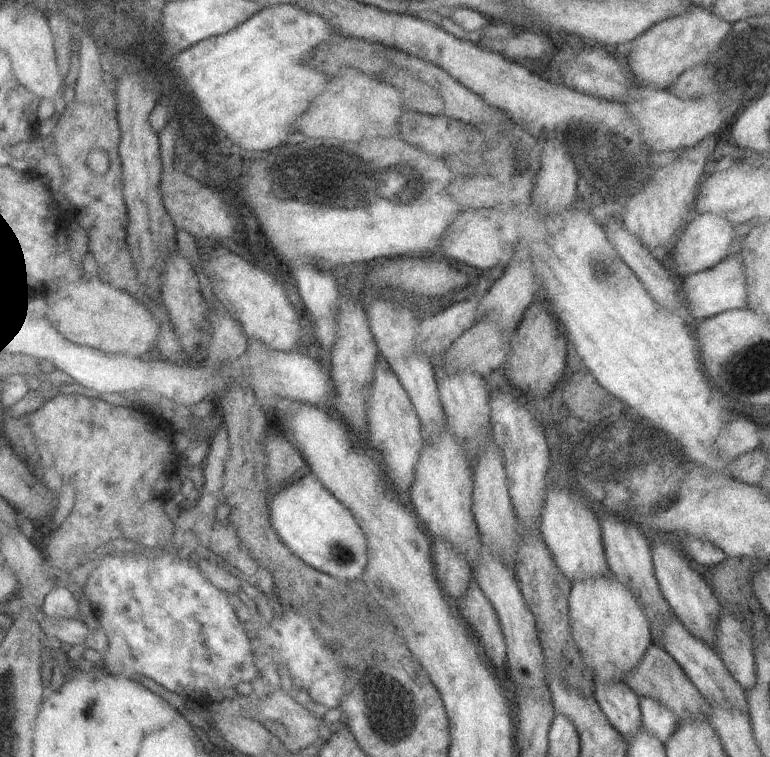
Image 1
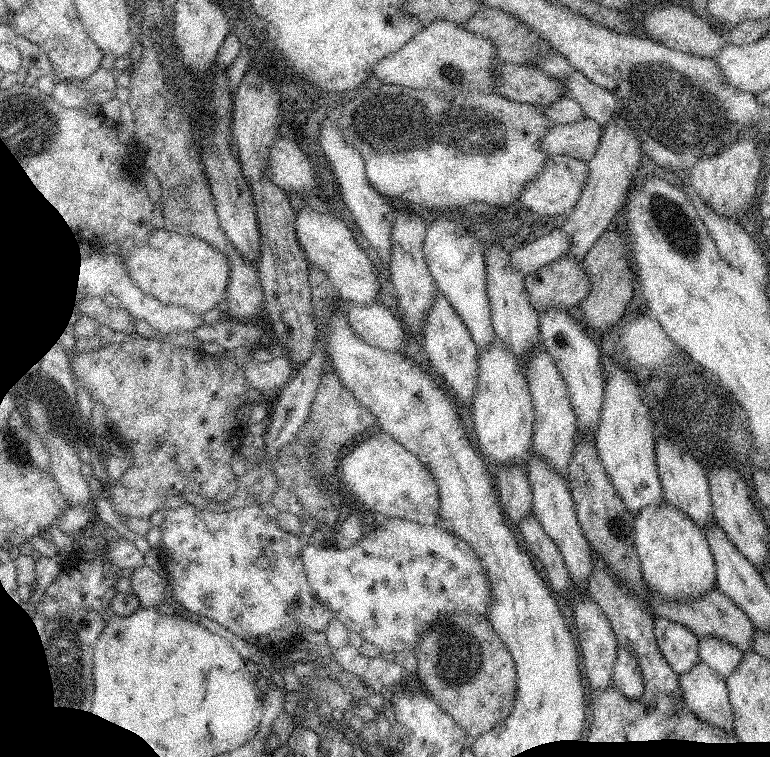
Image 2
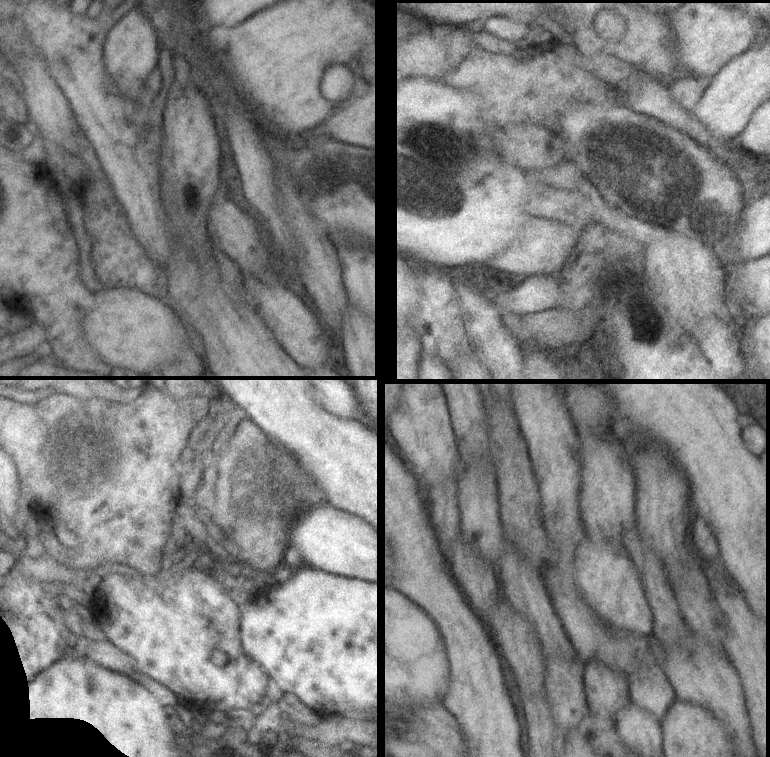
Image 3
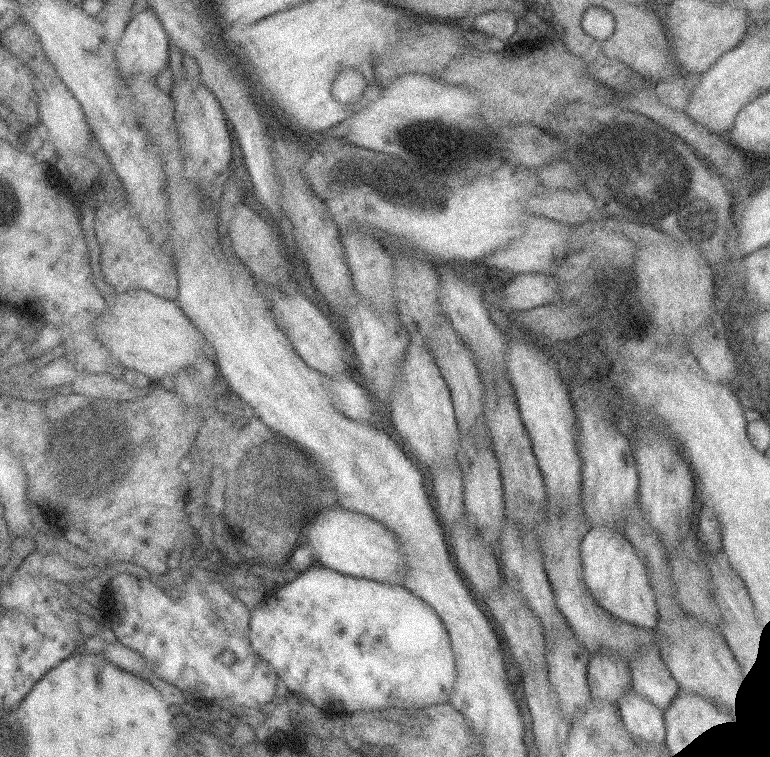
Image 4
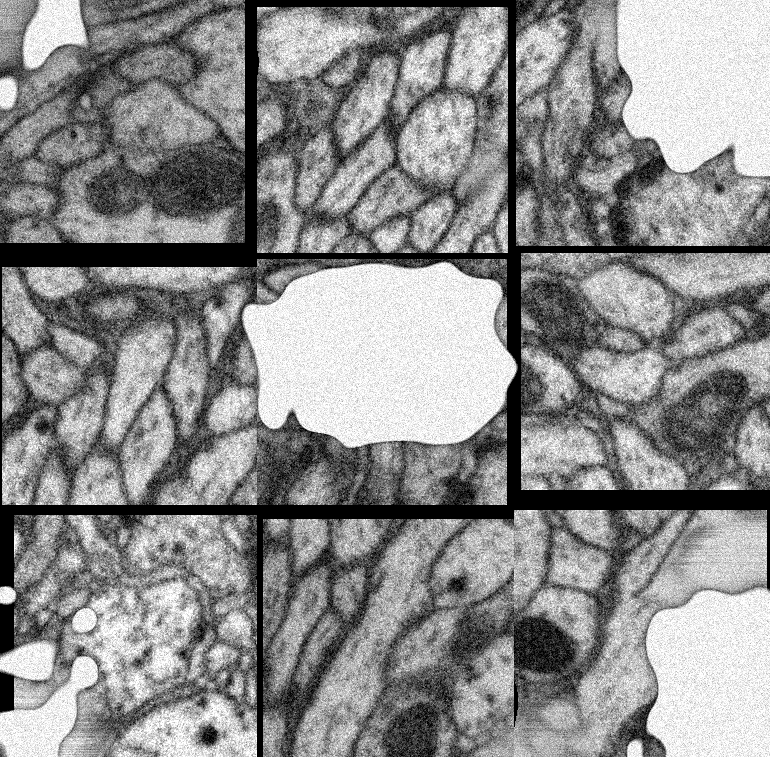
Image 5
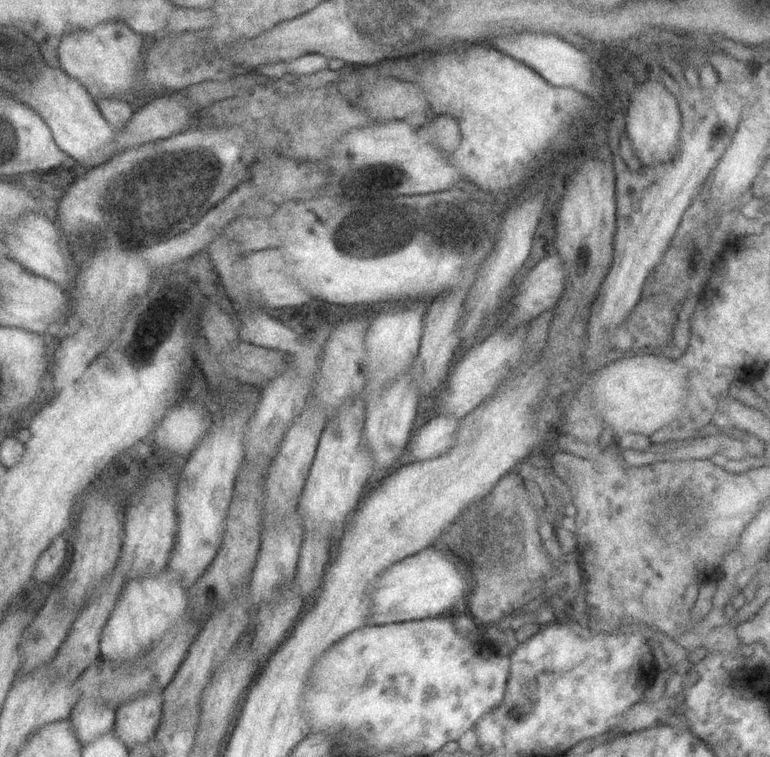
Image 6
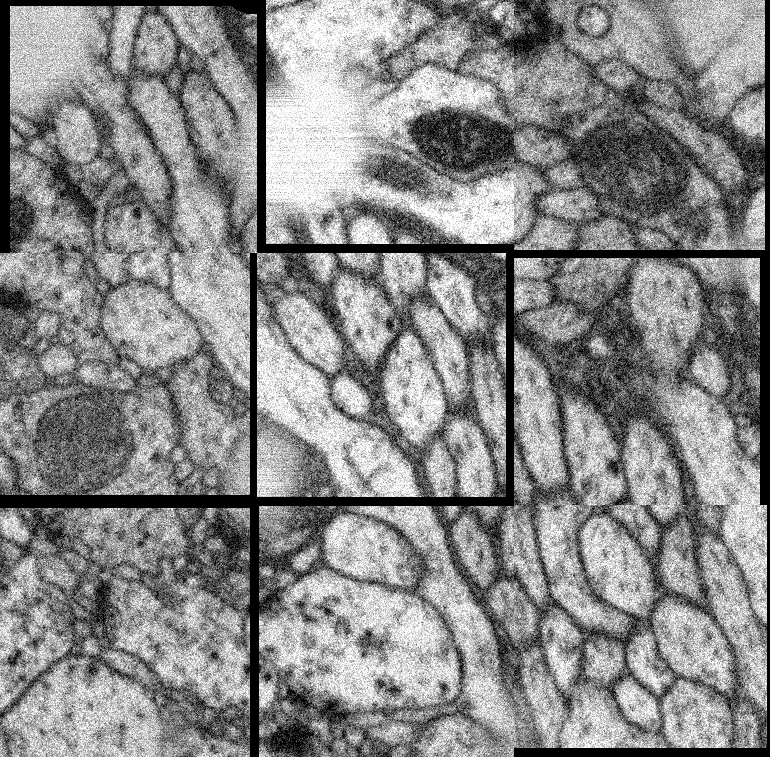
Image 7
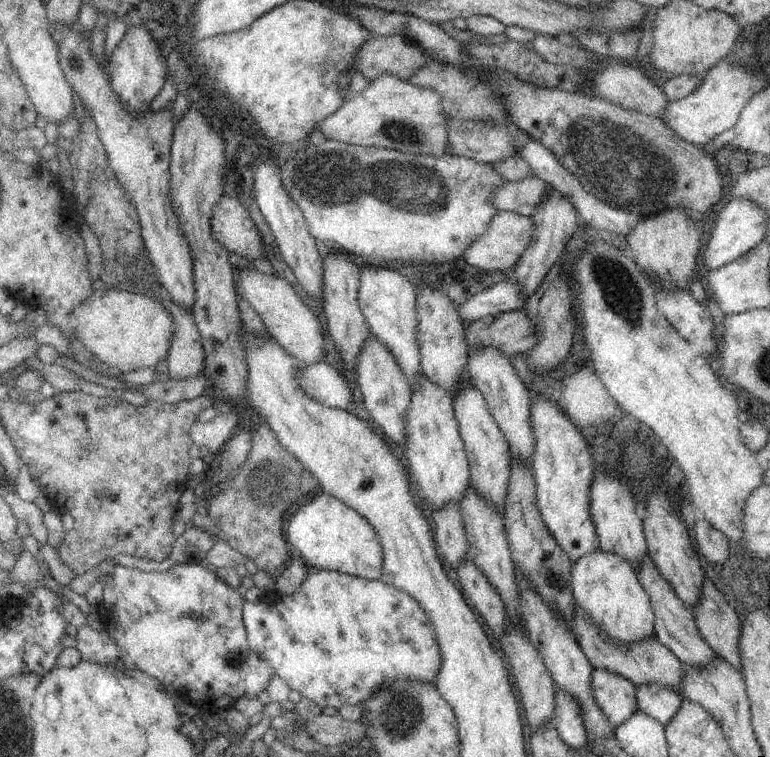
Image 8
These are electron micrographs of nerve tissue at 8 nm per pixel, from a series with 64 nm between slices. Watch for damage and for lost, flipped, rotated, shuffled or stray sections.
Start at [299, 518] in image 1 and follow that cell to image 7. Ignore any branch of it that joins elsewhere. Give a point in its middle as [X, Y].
[353, 546]

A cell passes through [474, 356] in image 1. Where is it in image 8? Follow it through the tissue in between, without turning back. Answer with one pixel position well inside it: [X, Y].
[513, 333]

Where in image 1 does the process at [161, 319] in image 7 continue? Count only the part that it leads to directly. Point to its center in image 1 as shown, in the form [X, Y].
[90, 312]

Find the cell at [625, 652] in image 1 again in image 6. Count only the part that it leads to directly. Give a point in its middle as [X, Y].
[147, 608]

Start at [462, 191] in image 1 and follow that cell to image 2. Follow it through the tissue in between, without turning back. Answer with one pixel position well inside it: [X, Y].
[582, 141]

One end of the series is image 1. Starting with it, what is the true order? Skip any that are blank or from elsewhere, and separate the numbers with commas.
1, 5, 2, 8, 6, 3, 4, 7

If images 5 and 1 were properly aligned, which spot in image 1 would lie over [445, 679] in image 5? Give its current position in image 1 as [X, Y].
[357, 650]

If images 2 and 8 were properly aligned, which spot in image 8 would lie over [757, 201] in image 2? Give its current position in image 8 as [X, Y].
[693, 254]

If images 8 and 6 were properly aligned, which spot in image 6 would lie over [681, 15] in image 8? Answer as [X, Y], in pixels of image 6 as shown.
[117, 39]

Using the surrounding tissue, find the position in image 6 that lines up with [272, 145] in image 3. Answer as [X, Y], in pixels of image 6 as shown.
[504, 201]

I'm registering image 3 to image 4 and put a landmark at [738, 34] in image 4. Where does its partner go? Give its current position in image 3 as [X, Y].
[750, 36]

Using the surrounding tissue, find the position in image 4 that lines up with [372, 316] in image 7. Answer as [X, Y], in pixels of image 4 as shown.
[380, 324]

